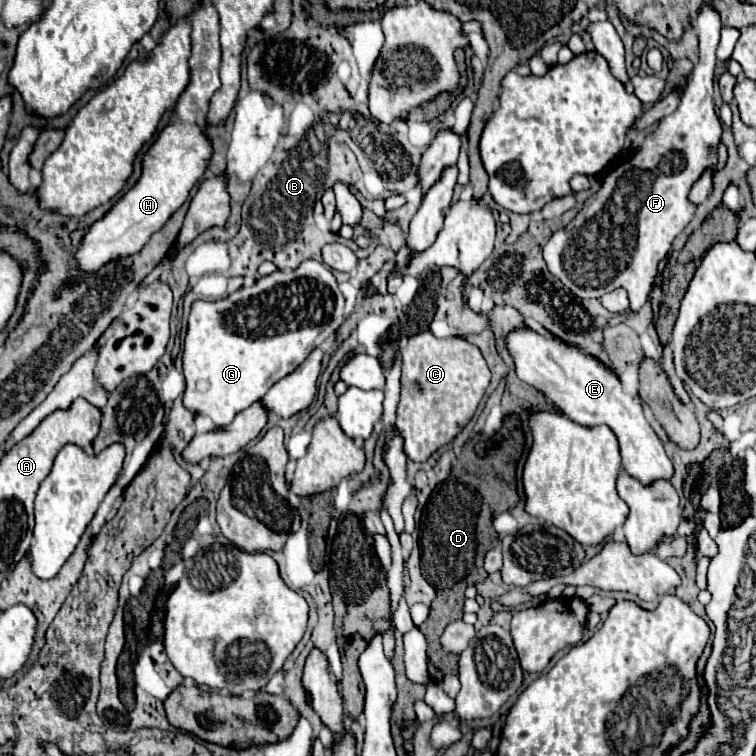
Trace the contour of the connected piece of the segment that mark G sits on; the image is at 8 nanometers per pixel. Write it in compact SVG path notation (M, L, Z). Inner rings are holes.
M303 262L291 272L277 270L263 276L251 288L239 288L231 296L217 302L195 302L189 314L189 330L183 342L183 372L187 378L187 390L183 404L213 420L215 426L227 426L233 418L261 400L267 390L291 374L319 344L321 330L333 318L333 332L345 320L345 298L337 288L337 280L331 270L321 262Z

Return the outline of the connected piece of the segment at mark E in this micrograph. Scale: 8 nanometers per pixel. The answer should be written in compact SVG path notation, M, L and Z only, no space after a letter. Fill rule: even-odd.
M515 330L509 334L509 350L515 358L515 370L517 370L517 376L535 386L537 390L541 390L545 396L547 396L547 402L555 404L567 418L571 418L573 422L585 426L585 428L595 428L595 426L609 426L613 430L613 434L617 436L619 440L619 446L621 446L621 456L623 456L623 470L635 478L637 482L641 482L643 486L649 486L653 484L655 480L671 480L673 478L673 464L671 460L667 458L665 454L665 448L659 440L659 436L655 434L655 430L651 428L645 412L643 412L643 406L633 398L629 396L623 388L621 388L621 382L611 376L597 360L589 358L581 348L577 346L571 346L571 344L565 344L549 334L539 334L539 332L533 332L533 330Z

